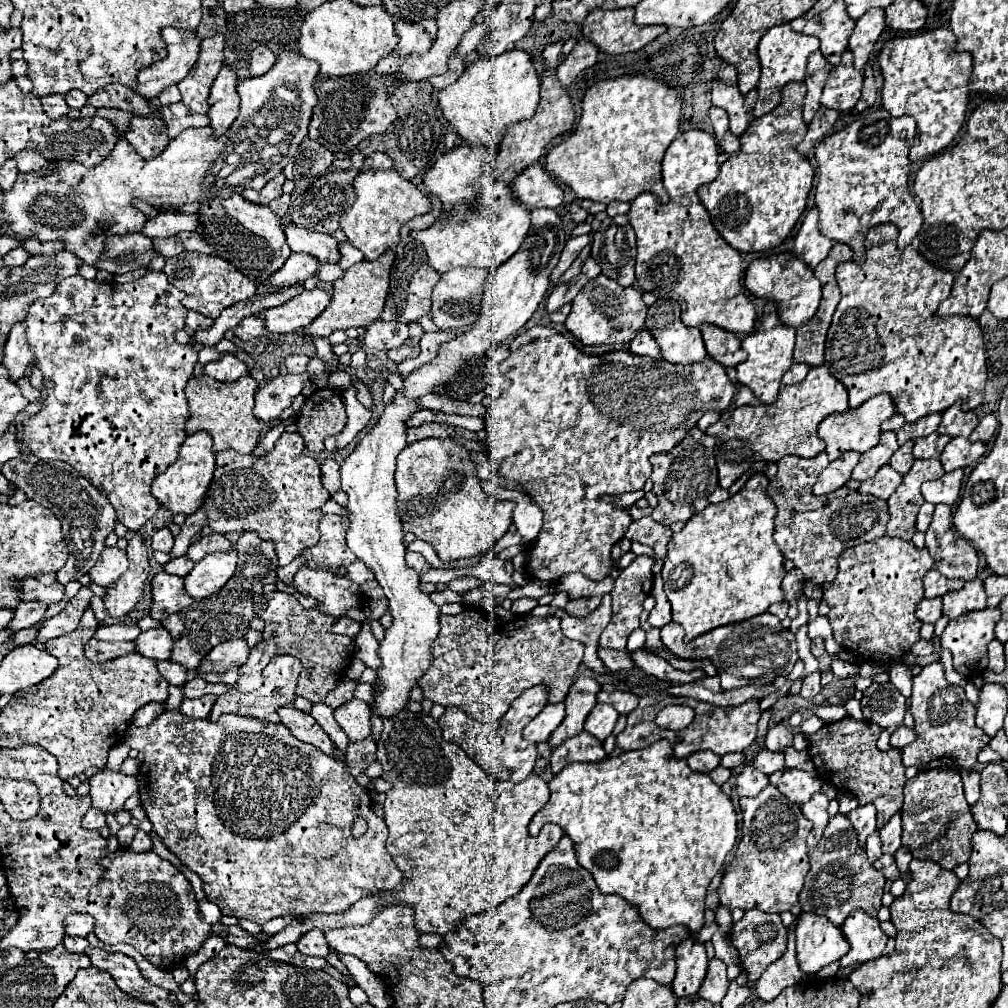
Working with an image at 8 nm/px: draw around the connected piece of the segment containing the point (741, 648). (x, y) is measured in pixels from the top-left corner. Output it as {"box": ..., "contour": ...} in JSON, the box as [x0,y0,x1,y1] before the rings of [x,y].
{"box":[661,613,799,689],"contour":[[[761,613],[745,623],[731,623],[719,629],[713,629],[693,643],[685,643],[681,635],[681,625],[667,623],[661,627],[663,645],[679,659],[709,659],[717,667],[723,689],[737,689],[745,685],[765,685],[773,683],[775,677],[787,677],[799,659],[795,635],[789,629],[783,629],[781,621],[771,613]]]}

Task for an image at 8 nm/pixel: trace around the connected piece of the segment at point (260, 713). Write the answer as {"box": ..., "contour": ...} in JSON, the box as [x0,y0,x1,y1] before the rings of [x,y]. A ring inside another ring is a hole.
{"box":[209,655,301,723],"contour":[[[279,655],[277,659],[271,659],[271,663],[263,669],[263,681],[265,681],[263,687],[249,695],[241,695],[239,691],[227,691],[225,695],[219,695],[211,709],[209,721],[217,721],[219,715],[223,715],[223,713],[237,713],[237,715],[245,715],[245,717],[257,717],[257,719],[265,719],[271,723],[279,723],[277,709],[293,703],[299,673],[301,673],[301,661],[297,657]]]}

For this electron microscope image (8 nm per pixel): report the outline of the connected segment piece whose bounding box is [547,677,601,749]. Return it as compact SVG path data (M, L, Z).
M579 677L567 697L565 697L565 707L567 707L567 715L561 721L561 725L549 735L547 743L551 749L559 747L563 741L579 735L583 731L583 723L587 719L587 715L591 713L591 709L597 705L597 691L601 689L601 685L597 681L593 681L591 677Z

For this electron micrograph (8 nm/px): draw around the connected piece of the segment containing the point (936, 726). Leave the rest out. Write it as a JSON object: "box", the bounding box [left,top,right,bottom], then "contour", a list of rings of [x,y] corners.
{"box":[903,661,989,769],"contour":[[[935,661],[925,665],[919,675],[913,677],[911,715],[915,719],[915,743],[903,749],[903,763],[907,767],[923,769],[971,769],[977,767],[979,751],[989,743],[989,737],[975,725],[975,705],[965,699],[963,687],[947,683],[943,675],[943,663]]]}

